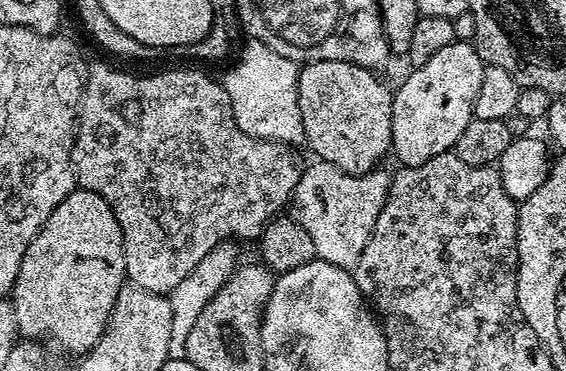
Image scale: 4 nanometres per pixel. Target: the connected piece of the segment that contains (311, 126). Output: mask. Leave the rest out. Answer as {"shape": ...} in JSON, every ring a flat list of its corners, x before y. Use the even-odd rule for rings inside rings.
{"shape":[[309,61,300,69,298,83,296,84,298,91,296,102,302,115,302,127,304,128,304,139,307,148,312,148,319,160,328,161,331,165,337,165,346,173,371,173,373,169,377,168,383,162,380,160,384,156,386,158,389,156,392,148,392,93,376,77,379,76,373,70,366,67,358,67,354,63,346,63,345,61]]}

